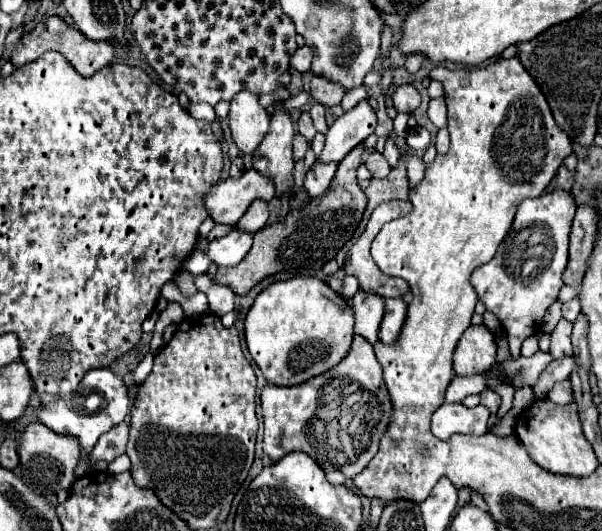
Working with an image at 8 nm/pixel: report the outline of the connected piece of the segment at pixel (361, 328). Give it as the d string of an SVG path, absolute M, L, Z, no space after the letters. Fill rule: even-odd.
M358 291L352 297L352 309L356 313L356 325L354 325L354 333L362 335L364 339L368 339L372 345L380 341L380 323L386 311L386 297L378 295L378 293L366 293L366 291Z

